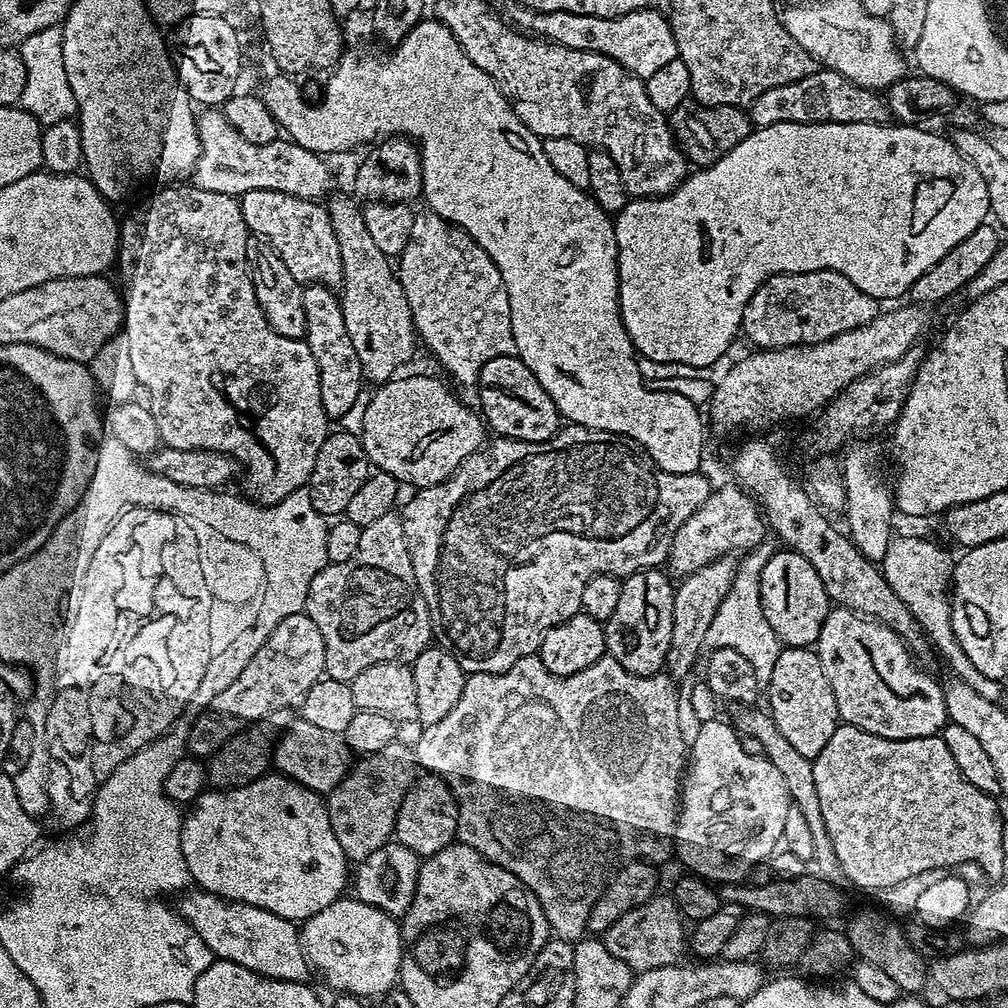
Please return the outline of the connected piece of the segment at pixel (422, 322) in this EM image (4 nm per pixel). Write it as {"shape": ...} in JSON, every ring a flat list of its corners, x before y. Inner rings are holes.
{"shape":[[423,211,416,212,410,242,406,242,406,250,402,250,398,257,400,285,406,294,406,302,410,302,412,321,423,345,425,342,429,346,441,366,454,379,462,384,475,385,482,366,486,366,490,358,516,355,506,282,502,282,502,274,490,254,486,254,486,250,482,250,482,246,478,246,464,228,442,218,437,212]]}

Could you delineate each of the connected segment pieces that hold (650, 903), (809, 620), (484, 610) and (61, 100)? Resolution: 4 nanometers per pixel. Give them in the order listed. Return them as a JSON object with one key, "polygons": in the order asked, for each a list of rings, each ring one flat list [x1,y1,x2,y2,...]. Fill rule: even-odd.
{"polygons":[[[657,894,642,902,642,906,634,906,634,910,622,914,614,926,602,933,602,939,606,950,610,950,614,958,626,962,633,973,654,970,656,967,670,967,686,952,686,921,671,895]],[[791,550,781,551,773,551,772,557,762,569,760,580,762,614,766,614,766,622,770,622,770,630,774,630,781,645,790,648,806,648,815,645,818,634,822,630,822,622,826,622,828,617,830,601,817,571,810,562,802,554]],[[565,423,560,431,542,442,522,442,503,438,493,441,493,444,485,443,480,451,465,458,456,467,454,474,450,474,442,482,413,491,413,496,405,502,404,512,402,511,410,562,414,566,414,578,418,582,422,598,426,598,426,606,432,615,435,639,449,652,460,657,460,665,465,674,505,672,510,670,510,666,514,666,514,662,537,655,546,633,572,616,581,615,582,590,586,590,586,582,590,582,590,578,605,574,623,578,637,569,663,565,670,551,670,525,673,529,682,526,682,522,686,522,686,518,690,518,694,510,701,508,708,495,714,491,714,484,711,484,704,474,670,474,659,468,643,451,633,447,623,436,615,436,612,432,594,430,581,424]],[[59,27,47,28,30,34,30,38,18,46,20,57,26,66,26,86,18,104,44,126,75,117,78,112,74,90,70,90,70,78,66,78,66,62,62,62,63,37,64,33]]]}

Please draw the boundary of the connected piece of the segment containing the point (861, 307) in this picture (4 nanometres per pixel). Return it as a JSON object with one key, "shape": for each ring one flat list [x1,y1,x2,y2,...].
{"shape":[[830,270,782,274,770,278,746,302,740,332,760,350,791,348,801,342,829,340,843,332,866,326,882,311,873,296,858,290,850,278]]}

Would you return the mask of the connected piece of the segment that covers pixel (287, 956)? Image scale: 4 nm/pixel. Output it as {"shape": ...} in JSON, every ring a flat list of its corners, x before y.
{"shape":[[203,890,189,891,179,900,180,915,206,942,215,959,230,960,246,970,269,976,271,980,304,982,309,979,310,963,300,940,301,929,292,925,295,923,289,917,258,906,229,902]]}

